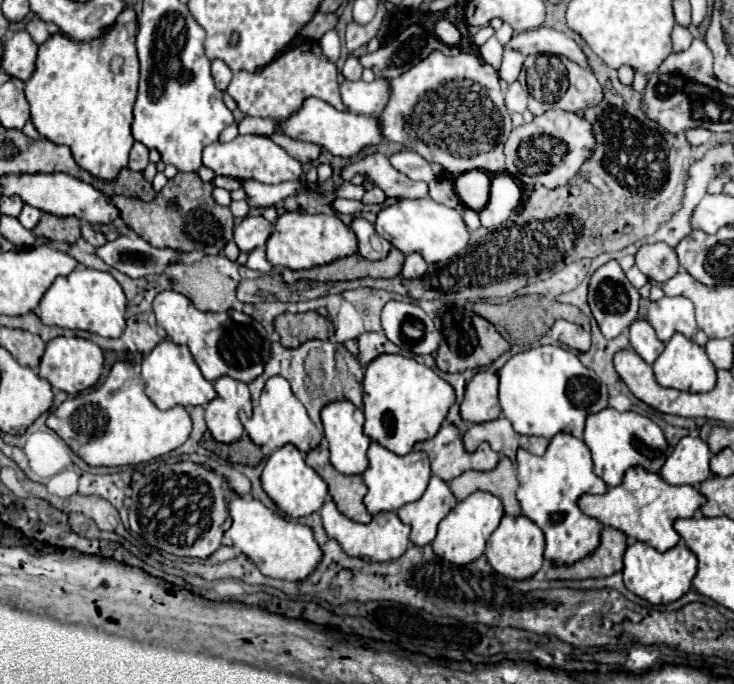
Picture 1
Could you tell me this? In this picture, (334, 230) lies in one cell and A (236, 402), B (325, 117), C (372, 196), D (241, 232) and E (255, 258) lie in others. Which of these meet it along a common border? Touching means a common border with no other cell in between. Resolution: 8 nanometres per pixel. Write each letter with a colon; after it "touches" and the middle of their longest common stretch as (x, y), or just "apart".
A: apart
B: apart
C: apart
D: touches (269, 235)
E: touches (267, 259)

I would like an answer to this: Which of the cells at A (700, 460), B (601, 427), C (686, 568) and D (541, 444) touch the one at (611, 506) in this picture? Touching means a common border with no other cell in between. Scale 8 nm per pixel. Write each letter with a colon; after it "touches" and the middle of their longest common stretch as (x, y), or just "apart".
A: touches (675, 484)
B: touches (633, 467)
C: touches (654, 547)
D: apart

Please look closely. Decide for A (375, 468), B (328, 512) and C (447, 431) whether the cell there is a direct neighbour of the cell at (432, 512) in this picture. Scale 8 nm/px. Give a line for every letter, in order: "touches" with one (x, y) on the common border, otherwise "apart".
A: touches (418, 498)
B: touches (404, 523)
C: touches (440, 478)

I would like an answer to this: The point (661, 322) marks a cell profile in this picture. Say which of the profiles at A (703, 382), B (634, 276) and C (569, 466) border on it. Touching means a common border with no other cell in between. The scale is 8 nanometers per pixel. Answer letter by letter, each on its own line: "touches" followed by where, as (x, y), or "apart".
A: touches (680, 333)
B: apart
C: apart

